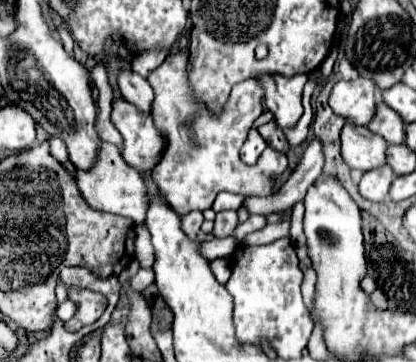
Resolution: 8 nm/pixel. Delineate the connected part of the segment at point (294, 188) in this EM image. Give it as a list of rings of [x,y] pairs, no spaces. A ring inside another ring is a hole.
[[[313,140],[309,144],[309,148],[303,152],[297,170],[289,176],[289,180],[271,196],[265,198],[245,198],[243,208],[247,210],[249,216],[253,214],[261,214],[261,216],[269,216],[269,214],[283,214],[289,208],[293,208],[295,202],[301,202],[305,198],[307,188],[321,176],[323,170],[323,154],[321,154],[321,144],[317,144],[317,140]]]

